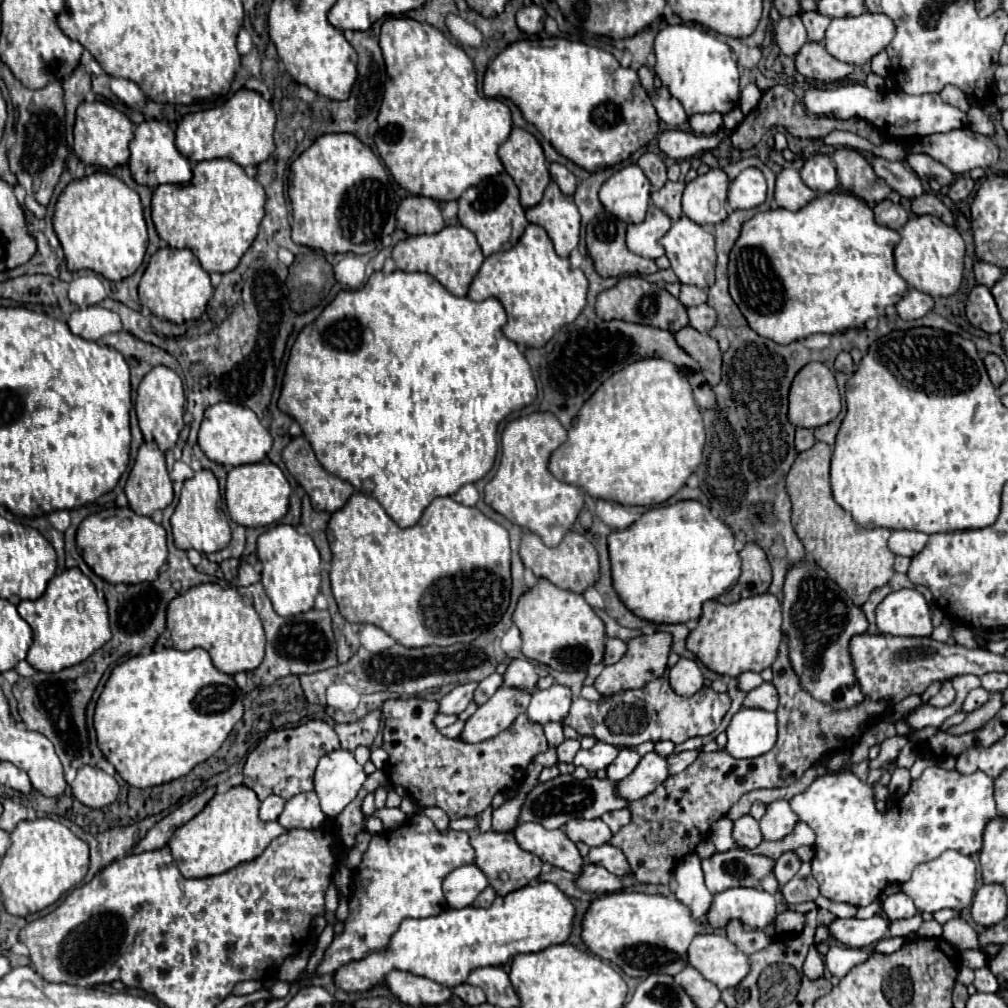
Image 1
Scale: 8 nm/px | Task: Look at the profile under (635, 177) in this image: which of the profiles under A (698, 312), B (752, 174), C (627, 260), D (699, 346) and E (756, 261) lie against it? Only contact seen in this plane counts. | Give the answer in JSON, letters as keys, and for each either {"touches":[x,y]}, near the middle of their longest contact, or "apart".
{"A":"apart","B":"apart","C":{"touches":[616,216]},"D":"apart","E":"apart"}

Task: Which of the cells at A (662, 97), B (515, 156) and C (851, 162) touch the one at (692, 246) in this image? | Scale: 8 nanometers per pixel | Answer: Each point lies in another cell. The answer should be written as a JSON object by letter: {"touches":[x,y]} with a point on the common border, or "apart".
{"A":"apart","B":"apart","C":"apart"}

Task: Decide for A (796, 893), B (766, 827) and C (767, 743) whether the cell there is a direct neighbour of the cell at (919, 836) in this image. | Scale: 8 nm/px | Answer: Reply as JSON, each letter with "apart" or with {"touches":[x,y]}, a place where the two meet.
{"A":{"touches":[814,878]},"B":{"touches":[792,811]},"C":"apart"}

